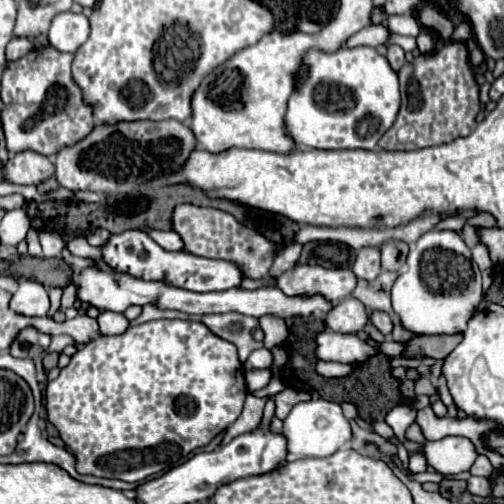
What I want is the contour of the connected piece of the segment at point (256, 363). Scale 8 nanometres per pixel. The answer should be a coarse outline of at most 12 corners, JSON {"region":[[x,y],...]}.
{"region":[[267,348],[253,350],[245,360],[245,370],[269,368],[273,356]]}

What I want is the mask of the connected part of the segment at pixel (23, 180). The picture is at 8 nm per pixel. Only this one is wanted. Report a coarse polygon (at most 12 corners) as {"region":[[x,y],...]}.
{"region":[[19,152],[5,166],[13,184],[41,184],[53,174],[53,160]]}

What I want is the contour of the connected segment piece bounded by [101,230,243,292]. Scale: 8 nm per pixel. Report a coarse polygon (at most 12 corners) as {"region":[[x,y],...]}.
{"region":[[143,230],[111,234],[115,272],[191,292],[229,290],[243,272],[225,260],[167,252]]}

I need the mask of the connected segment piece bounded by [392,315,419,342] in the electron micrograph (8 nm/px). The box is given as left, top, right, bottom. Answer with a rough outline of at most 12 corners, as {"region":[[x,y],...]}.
{"region":[[393,316],[392,338],[406,342],[419,335],[407,331],[398,316]]}

